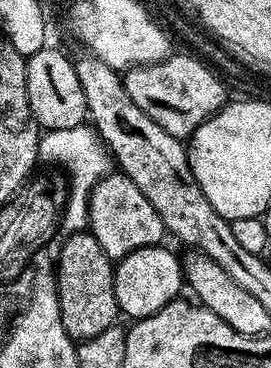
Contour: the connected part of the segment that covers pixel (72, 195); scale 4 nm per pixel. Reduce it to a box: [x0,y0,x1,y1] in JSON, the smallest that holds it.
[39,124,110,232]

